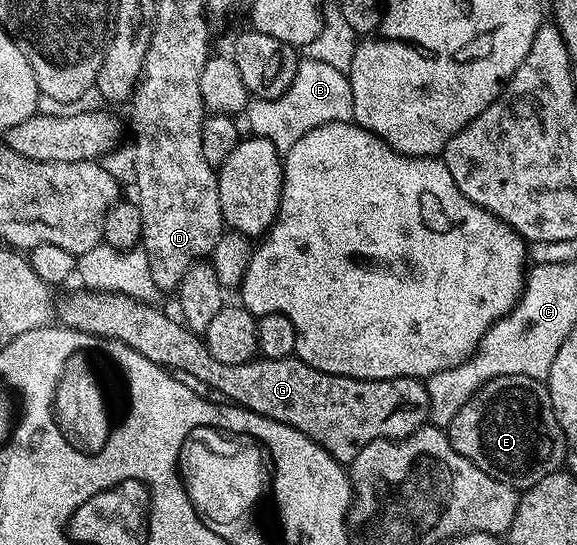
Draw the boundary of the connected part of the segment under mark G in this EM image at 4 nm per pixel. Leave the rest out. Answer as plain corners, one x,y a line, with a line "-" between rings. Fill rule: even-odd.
69,292
58,299
55,304
55,316
64,327
71,330
86,332
92,336
102,336
123,342
131,346
131,350
139,350
143,358
151,358
161,368
168,368
170,372
184,370
199,378
206,384
210,393
218,392
218,397
224,398
230,405
245,408
260,416
271,418
280,424
291,426
299,430
311,442
321,445
333,460
338,460
342,466
353,463
353,459
367,446
376,440
401,440
411,435
415,430
426,427
430,423
429,399
424,383
418,377
404,376
390,380
356,380
346,376
336,376
315,370
307,362
298,360
296,355
278,360
254,358
247,362
228,364
219,362
215,354
205,344
204,339
196,332
190,332
180,319
168,316
165,312
153,308
152,303
136,300
118,292

